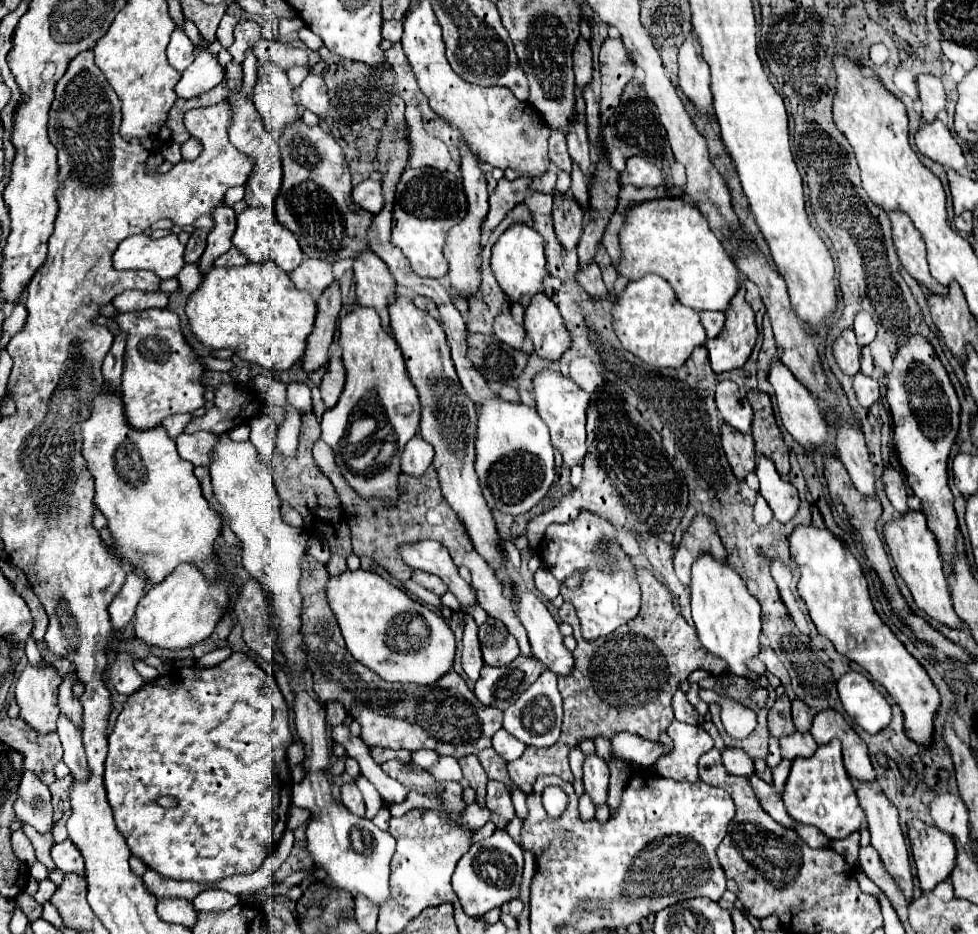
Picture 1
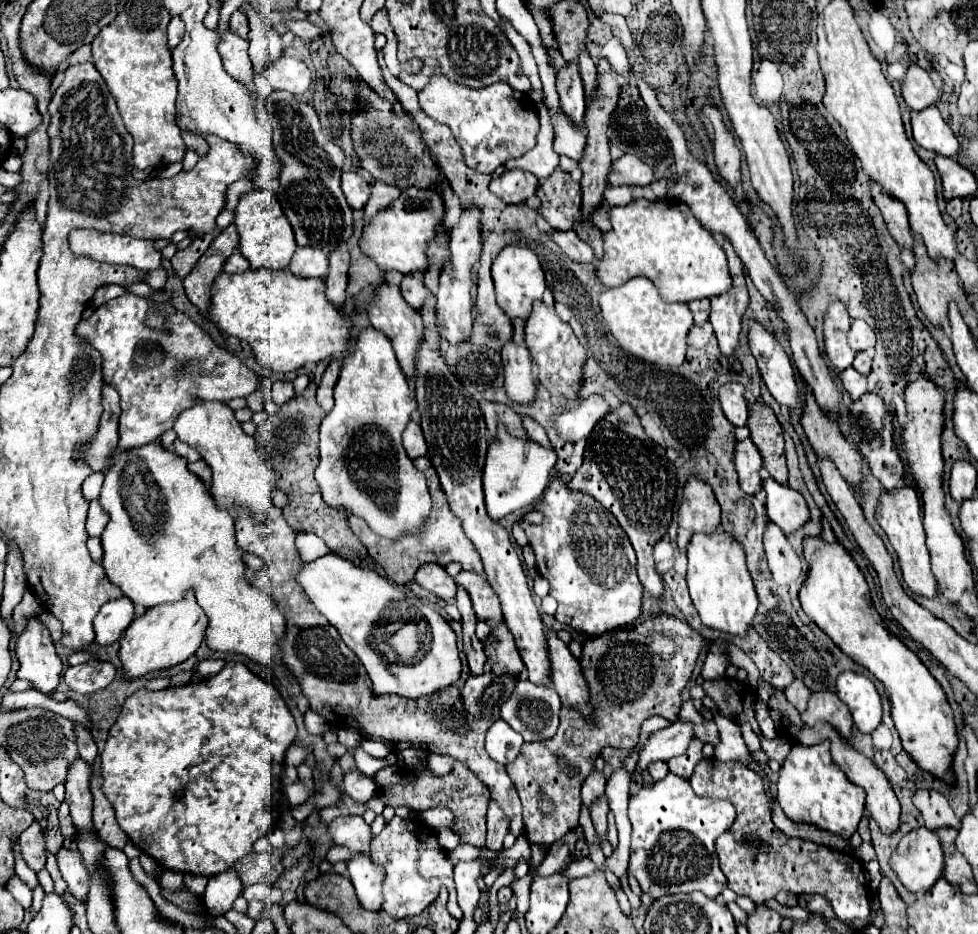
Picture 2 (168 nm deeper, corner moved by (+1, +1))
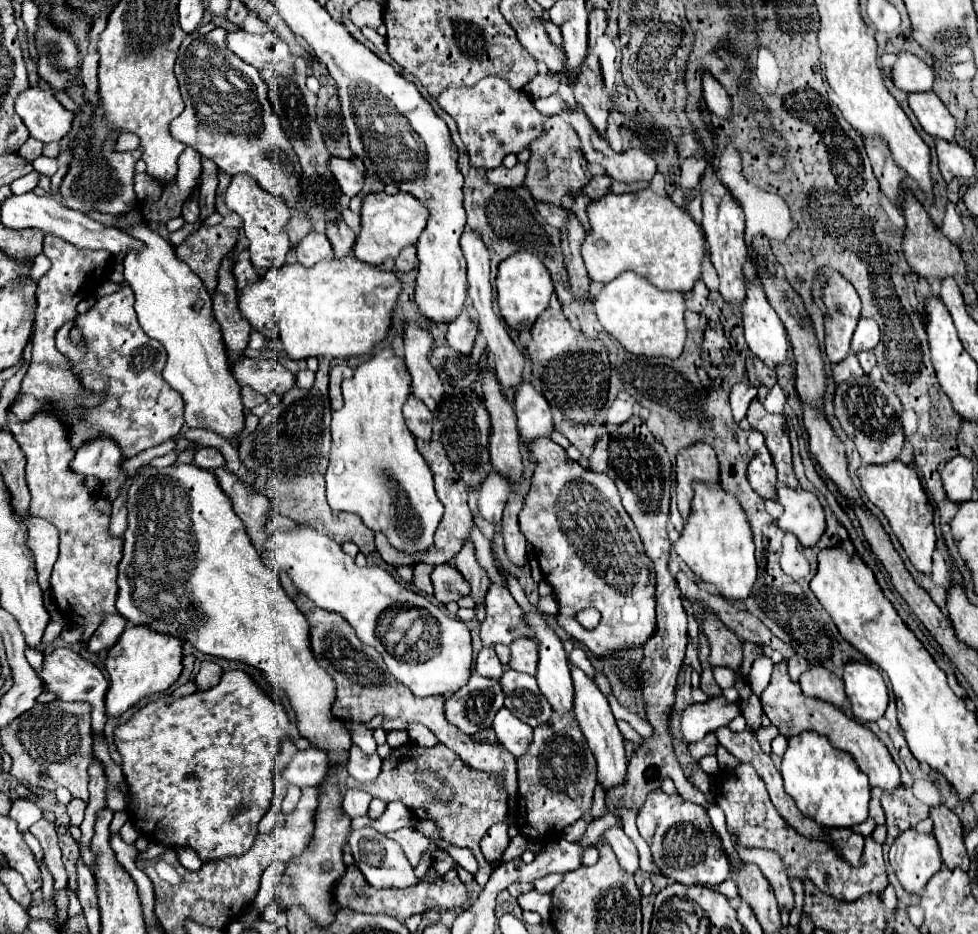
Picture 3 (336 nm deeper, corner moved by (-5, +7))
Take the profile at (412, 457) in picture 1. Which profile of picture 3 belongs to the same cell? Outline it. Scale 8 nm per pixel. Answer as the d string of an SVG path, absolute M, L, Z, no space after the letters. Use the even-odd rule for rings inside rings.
M408 394L408 400L402 408L402 414L404 414L406 426L414 434L414 438L430 440L430 436L432 436L432 418L434 416L414 394Z

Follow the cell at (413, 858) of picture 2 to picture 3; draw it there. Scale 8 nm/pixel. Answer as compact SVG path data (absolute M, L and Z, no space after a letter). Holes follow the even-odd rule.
M400 828L400 830L394 830L394 832L386 834L386 836L396 840L402 846L402 850L404 850L404 854L410 860L412 866L418 864L422 852L428 848L428 840L414 828Z

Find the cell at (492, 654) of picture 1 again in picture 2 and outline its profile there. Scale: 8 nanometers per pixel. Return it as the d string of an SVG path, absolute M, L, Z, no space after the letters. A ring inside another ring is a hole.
M504 622L490 630L488 638L482 642L488 658L488 666L494 674L520 674L524 670L524 662L514 644L514 636Z

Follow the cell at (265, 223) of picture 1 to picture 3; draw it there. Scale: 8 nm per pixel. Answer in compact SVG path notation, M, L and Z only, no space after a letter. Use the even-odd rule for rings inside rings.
M234 174L232 182L226 190L226 206L234 210L236 214L242 216L244 220L244 234L248 238L248 250L250 250L250 260L252 264L264 272L270 268L280 268L286 262L286 254L290 250L290 240L286 234L286 222L290 216L288 206L284 204L282 198L274 198L266 190L258 188L254 178L246 174Z

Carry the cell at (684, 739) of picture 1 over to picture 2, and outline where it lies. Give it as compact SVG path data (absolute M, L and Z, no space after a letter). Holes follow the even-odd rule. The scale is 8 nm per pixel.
M692 738L688 750L682 754L682 756L676 756L668 762L668 768L672 774L676 776L684 776L684 778L690 778L692 772L694 772L694 766L698 764L698 760L702 760L702 746L704 742L698 740L698 738Z

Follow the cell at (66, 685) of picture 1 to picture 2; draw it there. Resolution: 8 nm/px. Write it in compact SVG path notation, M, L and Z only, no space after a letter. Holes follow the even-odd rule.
M74 722L74 728L76 728L76 738L78 738L78 740L76 740L76 744L78 744L78 754L80 754L80 758L84 758L88 764L92 764L94 758L96 758L96 754L98 754L96 742L94 742L90 730L88 730L84 724Z

